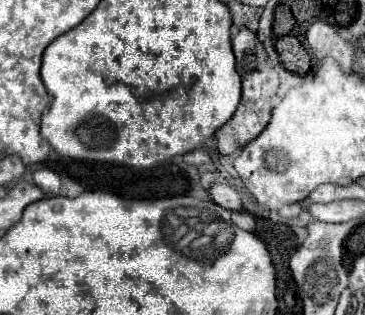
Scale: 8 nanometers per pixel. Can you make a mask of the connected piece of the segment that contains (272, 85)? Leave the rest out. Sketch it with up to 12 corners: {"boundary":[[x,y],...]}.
{"boundary":[[251,29],[231,39],[243,95],[217,129],[231,155],[271,119],[279,75]]}

